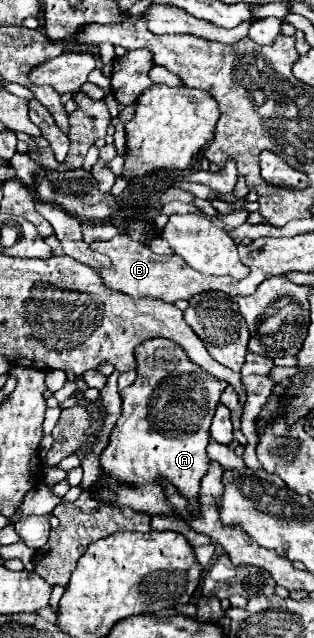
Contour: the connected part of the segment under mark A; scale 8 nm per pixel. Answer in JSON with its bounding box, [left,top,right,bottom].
[90,337,228,519]

